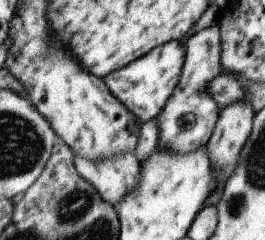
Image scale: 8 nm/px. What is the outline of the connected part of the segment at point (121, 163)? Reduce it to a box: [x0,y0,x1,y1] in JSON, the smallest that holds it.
[73,152,141,206]

